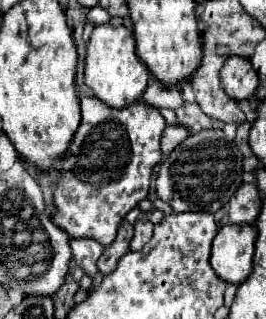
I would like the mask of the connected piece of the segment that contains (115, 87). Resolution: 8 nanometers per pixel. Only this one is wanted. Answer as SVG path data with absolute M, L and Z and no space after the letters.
M110 25L94 27L86 49L86 71L84 71L84 81L92 89L94 97L100 97L104 105L114 109L126 107L142 97L148 77L150 71L136 53L136 41L132 31L128 31L126 27L114 29Z

